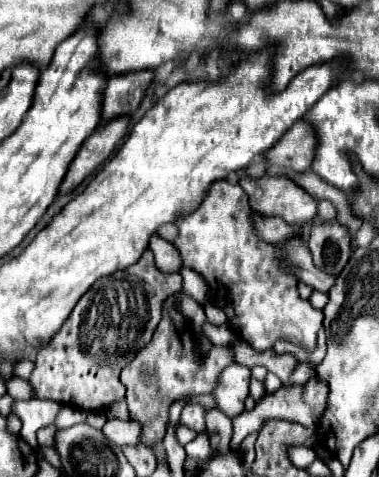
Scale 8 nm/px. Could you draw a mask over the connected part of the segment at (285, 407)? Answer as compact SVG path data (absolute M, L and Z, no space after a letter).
M312 377L308 383L304 385L296 385L296 387L282 387L278 389L278 393L272 393L272 395L264 395L254 409L250 411L244 411L242 415L238 415L232 423L234 423L234 435L232 435L232 447L236 447L238 451L238 445L242 443L242 439L250 433L258 433L262 429L262 425L268 421L268 419L292 419L292 421L298 421L306 427L316 427L318 423L318 417L322 417L322 411L326 407L326 383L324 381L318 381L316 377Z

